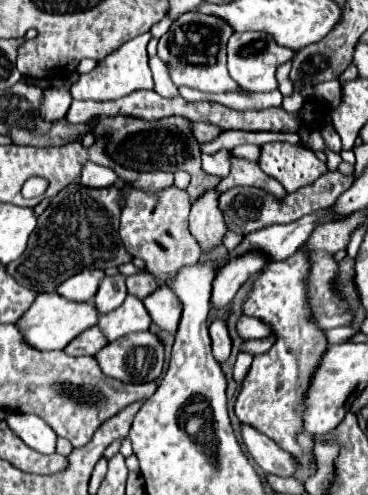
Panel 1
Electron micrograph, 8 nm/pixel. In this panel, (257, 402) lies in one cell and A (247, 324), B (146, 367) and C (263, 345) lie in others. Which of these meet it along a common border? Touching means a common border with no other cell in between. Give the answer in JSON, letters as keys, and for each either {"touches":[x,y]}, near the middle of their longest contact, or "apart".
{"A":{"touches":[260,319]},"B":"apart","C":{"touches":[270,348]}}

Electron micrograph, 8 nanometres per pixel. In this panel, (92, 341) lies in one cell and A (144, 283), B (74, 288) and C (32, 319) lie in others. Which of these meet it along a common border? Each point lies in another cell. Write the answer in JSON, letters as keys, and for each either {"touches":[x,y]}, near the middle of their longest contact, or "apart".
{"A":"apart","B":"apart","C":{"touches":[78,335]}}

